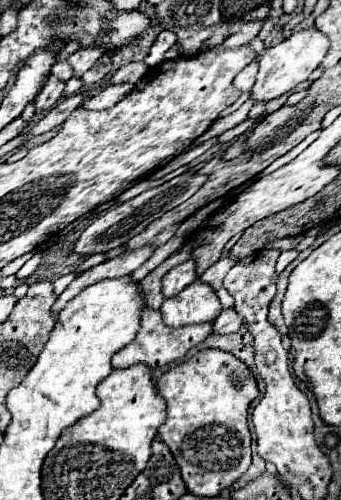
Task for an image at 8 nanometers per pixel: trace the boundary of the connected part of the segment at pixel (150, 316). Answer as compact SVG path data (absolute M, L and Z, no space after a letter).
M146 307L142 313L142 327L140 327L136 339L112 357L112 361L114 361L112 365L122 367L122 369L136 365L136 363L146 363L148 367L162 367L166 363L172 363L172 361L184 357L190 349L194 349L198 343L202 343L210 333L212 333L212 323L198 323L192 327L178 327L178 329L168 327L168 325L164 325L160 311Z

